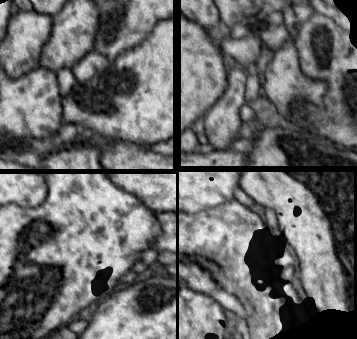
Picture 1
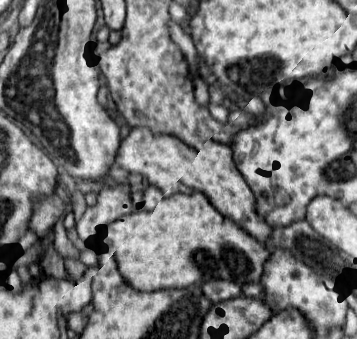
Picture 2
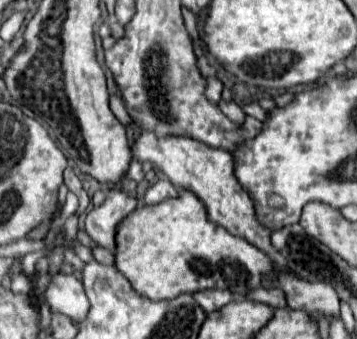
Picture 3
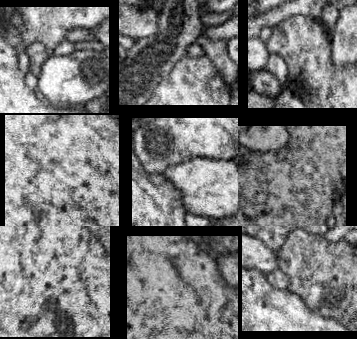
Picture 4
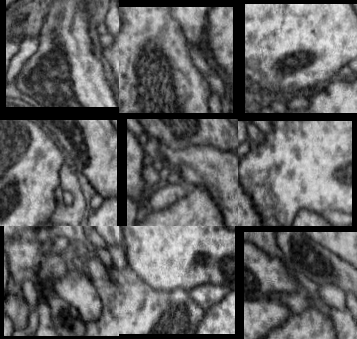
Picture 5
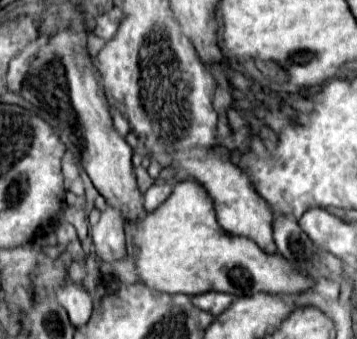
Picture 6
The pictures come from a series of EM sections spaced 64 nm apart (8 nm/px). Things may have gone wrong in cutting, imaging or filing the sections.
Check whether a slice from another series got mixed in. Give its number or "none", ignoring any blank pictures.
4

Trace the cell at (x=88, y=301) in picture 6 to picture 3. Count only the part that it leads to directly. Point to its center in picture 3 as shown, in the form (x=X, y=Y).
(x=65, y=294)

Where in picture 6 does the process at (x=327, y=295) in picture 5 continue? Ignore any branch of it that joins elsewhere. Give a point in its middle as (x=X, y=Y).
(x=330, y=289)

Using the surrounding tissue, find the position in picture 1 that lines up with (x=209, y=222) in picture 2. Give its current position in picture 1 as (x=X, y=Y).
(x=127, y=125)

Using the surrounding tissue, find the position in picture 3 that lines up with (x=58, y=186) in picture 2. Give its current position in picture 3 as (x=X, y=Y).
(x=66, y=181)

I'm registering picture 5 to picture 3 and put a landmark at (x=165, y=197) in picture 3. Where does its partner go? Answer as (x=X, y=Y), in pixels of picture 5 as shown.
(x=177, y=199)

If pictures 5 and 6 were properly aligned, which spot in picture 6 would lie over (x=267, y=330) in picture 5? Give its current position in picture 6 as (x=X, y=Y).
(x=263, y=327)

